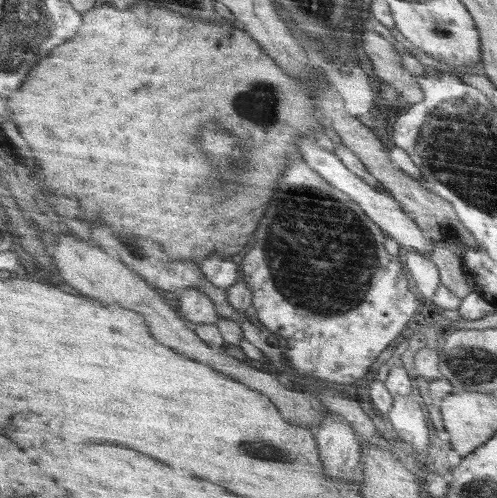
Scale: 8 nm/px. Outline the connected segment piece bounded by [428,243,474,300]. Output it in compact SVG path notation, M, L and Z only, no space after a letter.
M433 243L428 257L439 270L439 282L462 300L471 297L474 290L468 287L462 273L463 259L461 257L445 248L440 248L438 243Z

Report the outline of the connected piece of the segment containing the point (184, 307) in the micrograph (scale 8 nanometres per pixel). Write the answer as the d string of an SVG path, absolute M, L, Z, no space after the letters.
M195 286L181 293L179 298L182 316L192 325L217 324L222 318L212 298Z

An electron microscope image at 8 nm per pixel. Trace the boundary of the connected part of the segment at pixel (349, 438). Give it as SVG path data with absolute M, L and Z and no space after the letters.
M327 412L316 432L316 443L327 478L335 482L354 481L363 442L347 420L340 414Z

